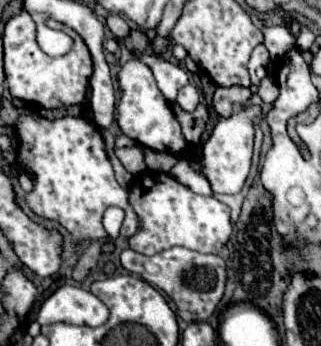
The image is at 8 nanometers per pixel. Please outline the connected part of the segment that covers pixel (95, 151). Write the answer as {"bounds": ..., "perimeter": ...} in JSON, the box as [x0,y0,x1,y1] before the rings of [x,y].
{"bounds":[18,114,138,242],"perimeter":[[[22,114],[18,124],[20,152],[18,162],[26,172],[34,176],[34,190],[26,194],[28,206],[42,218],[56,220],[64,226],[74,242],[78,240],[100,240],[106,236],[102,226],[102,214],[108,206],[118,206],[126,212],[120,234],[132,236],[138,230],[138,218],[128,202],[126,190],[116,182],[112,164],[106,156],[100,130],[82,118],[32,118]]]}

